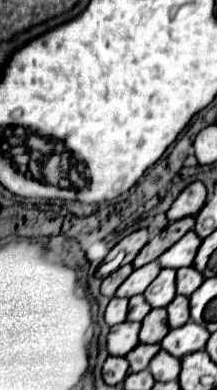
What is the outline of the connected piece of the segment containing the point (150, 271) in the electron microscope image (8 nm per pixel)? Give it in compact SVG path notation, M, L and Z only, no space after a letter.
M153 261L141 269L135 269L127 277L127 281L117 289L117 297L133 297L133 295L143 293L153 283L153 279L159 275L159 271L161 271L159 261Z

